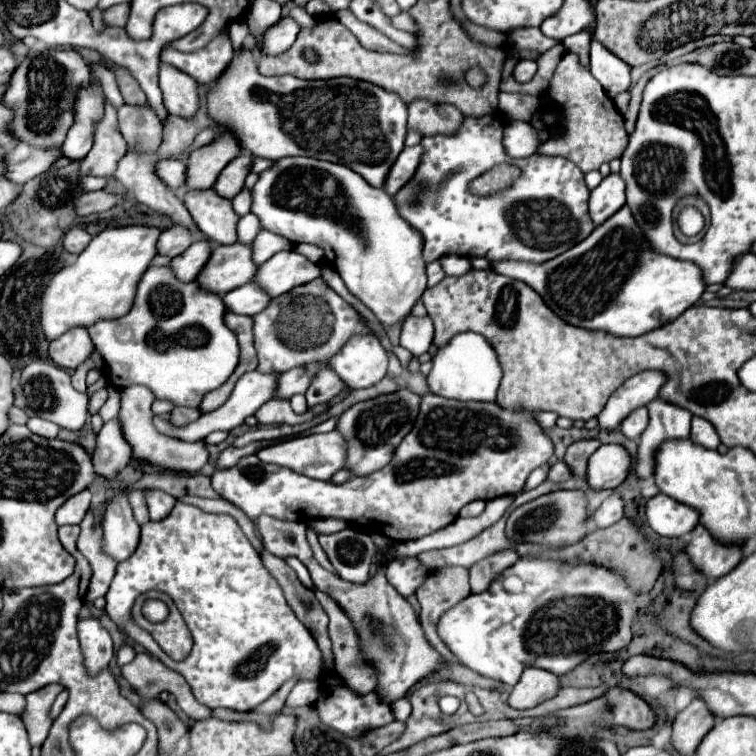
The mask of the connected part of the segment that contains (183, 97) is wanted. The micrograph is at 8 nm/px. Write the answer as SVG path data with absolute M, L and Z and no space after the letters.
M161 63L159 65L159 87L163 91L163 103L171 115L193 117L199 107L197 81L183 71Z

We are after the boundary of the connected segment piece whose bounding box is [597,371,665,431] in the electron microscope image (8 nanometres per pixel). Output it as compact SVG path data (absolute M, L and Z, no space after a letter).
M641 371L627 379L607 401L605 409L599 413L599 429L613 431L621 425L621 421L631 413L633 409L639 409L653 401L665 383L663 373L659 371Z

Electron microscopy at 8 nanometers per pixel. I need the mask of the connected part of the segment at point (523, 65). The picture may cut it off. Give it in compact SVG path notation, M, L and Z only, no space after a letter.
M521 59L513 69L513 77L517 83L527 83L533 79L535 71L537 71L537 63L533 59Z

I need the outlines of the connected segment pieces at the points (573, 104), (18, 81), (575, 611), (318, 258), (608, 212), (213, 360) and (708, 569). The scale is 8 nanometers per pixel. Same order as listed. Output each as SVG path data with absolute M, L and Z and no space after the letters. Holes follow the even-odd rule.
M567 51L555 69L555 75L549 81L545 91L549 103L553 103L555 127L563 129L561 137L551 137L539 145L539 155L559 155L573 161L583 173L599 169L603 163L619 159L625 151L629 135L623 125L621 113L615 109L611 99L603 95L601 85L591 77L589 69L579 64L577 53Z
M31 49L13 71L9 87L1 99L1 103L9 105L9 109L15 113L13 121L9 123L9 133L13 133L17 141L37 145L39 149L59 149L75 121L77 93L89 85L89 67L75 49Z
M519 559L513 567L505 569L497 581L491 583L489 591L483 591L479 595L469 595L465 597L461 603L457 603L455 607L451 607L449 611L445 611L437 623L437 633L439 637L443 639L443 643L451 649L451 653L463 663L467 665L469 669L473 669L475 673L481 673L485 677L491 677L491 679L497 679L505 685L515 685L523 673L525 667L541 667L545 671L551 671L551 673L557 673L557 675L563 675L567 671L571 671L573 667L577 667L583 659L587 659L589 655L593 653L601 653L601 651L619 651L623 647L627 647L631 643L631 623L637 615L637 609L639 609L639 603L637 603L637 597L635 593L625 585L625 581L621 581L621 577L605 567L599 567L599 565L569 565L569 563L561 563L561 561L549 561L549 559ZM503 581L513 581L517 583L515 589L509 589Z
M297 245L295 251L301 253L301 255L305 255L313 263L321 263L323 261L323 251L319 247L315 247L315 245Z
M611 173L609 177L605 177L601 181L599 187L595 187L591 191L589 213L591 213L591 219L593 219L595 227L605 223L623 205L625 205L625 183L623 183L623 179L619 175Z
M149 267L141 281L139 281L139 287L137 287L137 295L135 295L135 301L133 301L133 307L127 315L119 317L119 319L113 319L113 321L99 321L95 323L93 327L89 327L89 335L91 335L91 341L95 343L95 347L101 351L103 359L105 359L105 377L109 381L109 373L111 373L111 385L119 391L127 389L129 385L145 385L147 389L151 389L151 393L155 393L155 399L165 399L165 401L171 401L175 407L191 407L191 409L199 409L205 393L221 387L227 377L235 371L235 367L239 365L239 345L237 345L237 339L235 335L227 329L227 325L223 323L223 315L225 315L225 307L223 307L223 301L219 295L215 293L209 293L209 291L203 291L199 289L197 283L181 283L173 277L171 269L167 267Z
M697 525L691 531L691 537L685 545L685 553L693 567L707 579L715 581L727 575L743 557L741 547L717 543L703 525Z

